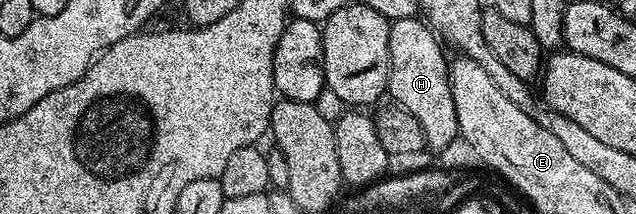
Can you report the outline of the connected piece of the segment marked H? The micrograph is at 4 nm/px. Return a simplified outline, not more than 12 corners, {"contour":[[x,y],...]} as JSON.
{"contour":[[390,25],[391,101],[444,150],[460,129],[441,39]]}

